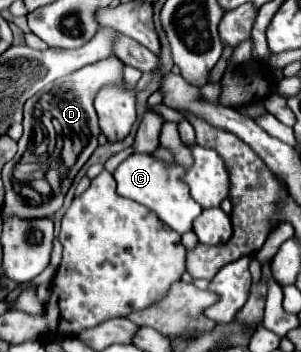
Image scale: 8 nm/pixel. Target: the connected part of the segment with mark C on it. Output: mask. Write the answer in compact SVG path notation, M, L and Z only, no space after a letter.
M131 155L127 157L117 171L113 173L117 181L117 193L123 197L129 197L137 203L143 203L149 207L157 217L167 223L173 231L177 233L187 233L193 231L193 221L201 215L201 205L193 201L193 197L187 193L187 185L179 181L179 169L163 169L159 161L155 161L153 155Z

